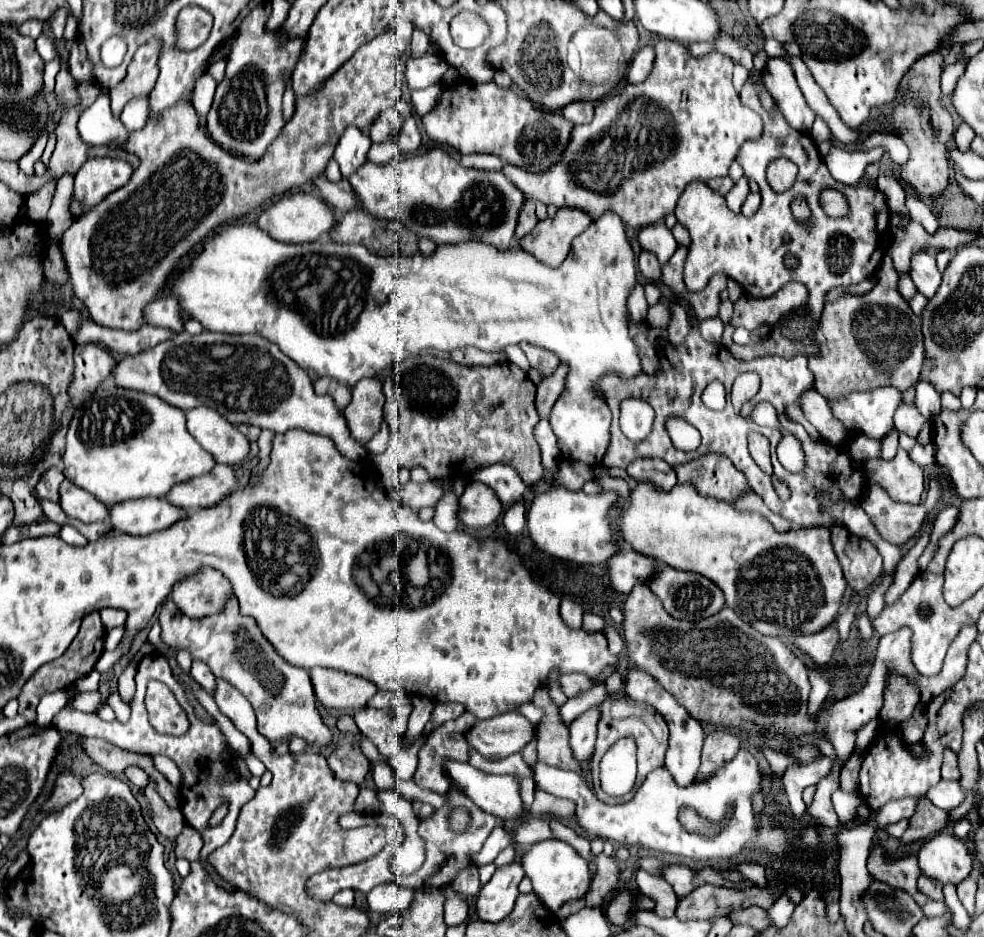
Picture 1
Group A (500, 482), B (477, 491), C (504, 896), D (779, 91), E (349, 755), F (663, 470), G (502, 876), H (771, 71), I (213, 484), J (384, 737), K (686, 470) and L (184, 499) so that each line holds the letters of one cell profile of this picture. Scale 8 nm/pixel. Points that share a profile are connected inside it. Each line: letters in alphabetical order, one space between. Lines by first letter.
A
B
C G
D H
E
F
I L
J
K

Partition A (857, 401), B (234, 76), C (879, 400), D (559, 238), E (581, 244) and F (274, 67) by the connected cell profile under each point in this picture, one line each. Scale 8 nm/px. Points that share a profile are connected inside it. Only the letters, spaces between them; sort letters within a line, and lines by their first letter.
A C
B F
D
E

